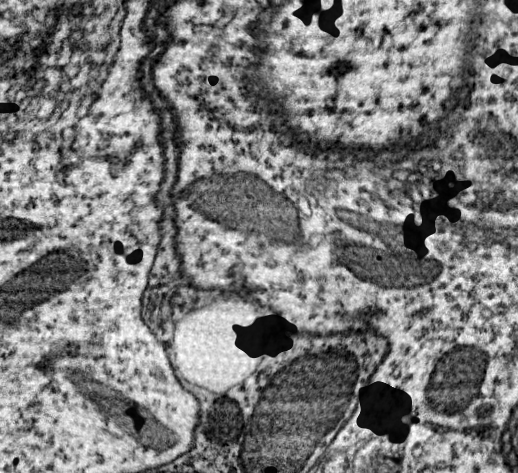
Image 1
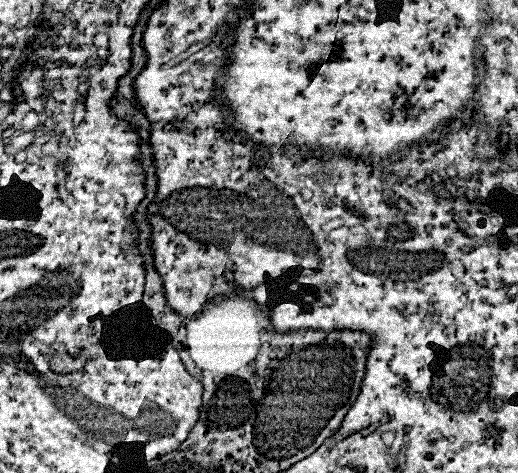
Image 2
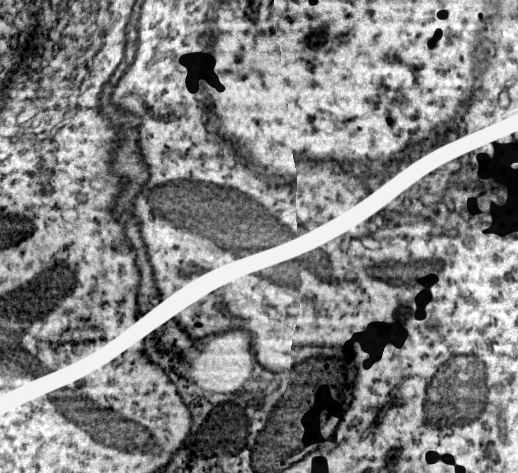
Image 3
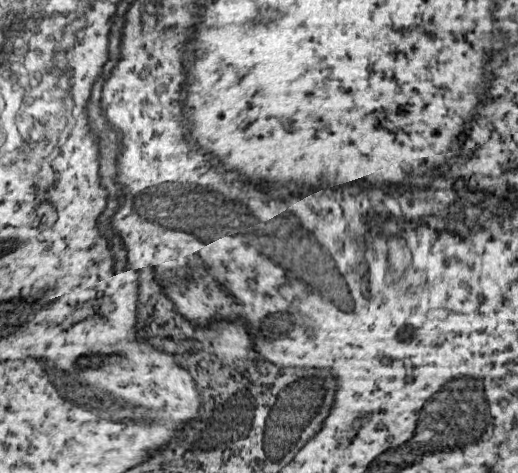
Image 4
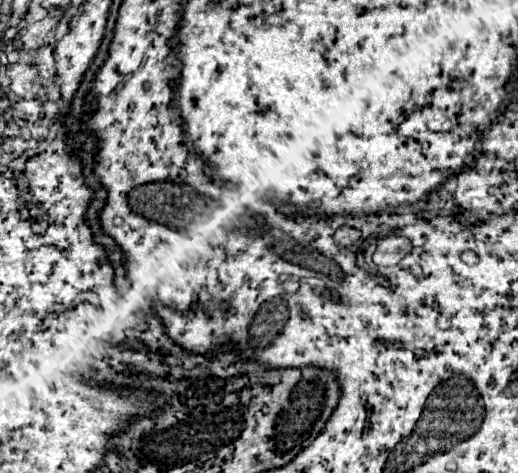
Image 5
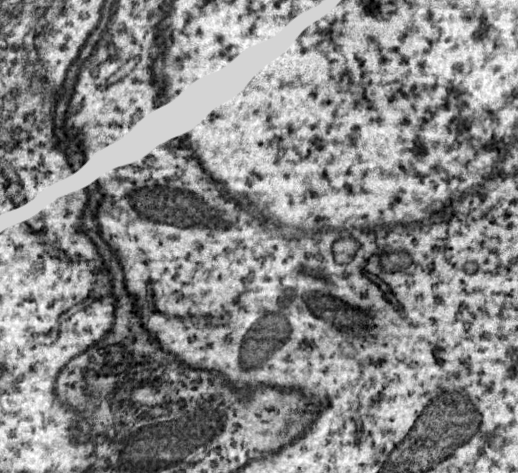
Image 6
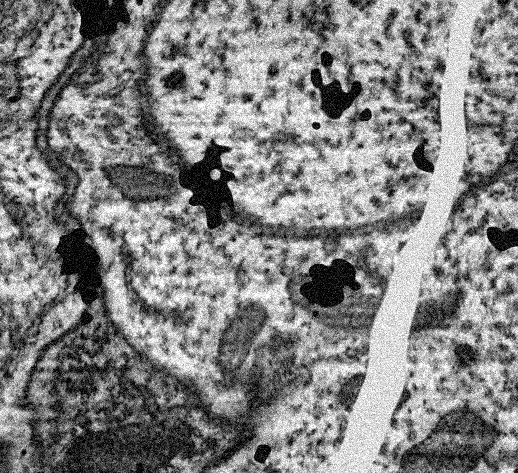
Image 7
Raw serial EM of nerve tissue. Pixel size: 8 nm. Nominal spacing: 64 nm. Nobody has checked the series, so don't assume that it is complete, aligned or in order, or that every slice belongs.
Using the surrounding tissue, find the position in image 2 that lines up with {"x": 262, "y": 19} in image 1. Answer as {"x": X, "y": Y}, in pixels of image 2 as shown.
{"x": 246, "y": 27}

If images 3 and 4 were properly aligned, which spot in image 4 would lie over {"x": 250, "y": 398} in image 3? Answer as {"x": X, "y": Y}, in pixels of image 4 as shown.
{"x": 257, "y": 382}

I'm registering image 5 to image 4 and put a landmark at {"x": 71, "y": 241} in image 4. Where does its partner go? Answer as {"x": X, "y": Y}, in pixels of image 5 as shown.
{"x": 73, "y": 236}

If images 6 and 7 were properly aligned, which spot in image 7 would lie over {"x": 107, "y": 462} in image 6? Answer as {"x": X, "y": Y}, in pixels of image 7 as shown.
{"x": 92, "y": 456}

